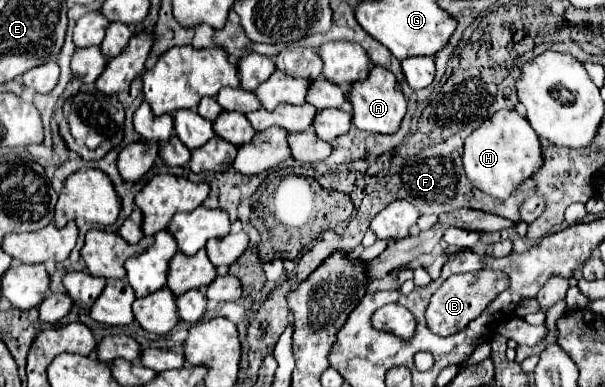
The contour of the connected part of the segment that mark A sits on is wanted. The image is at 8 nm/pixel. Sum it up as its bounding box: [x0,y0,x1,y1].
[348,67,406,135]

